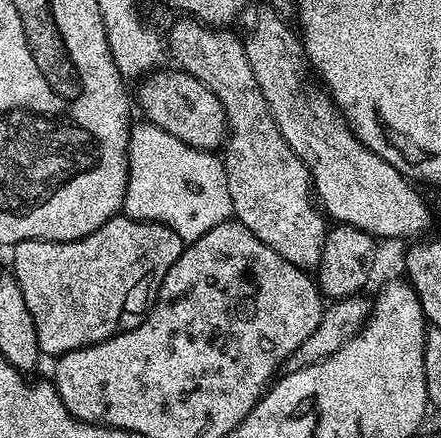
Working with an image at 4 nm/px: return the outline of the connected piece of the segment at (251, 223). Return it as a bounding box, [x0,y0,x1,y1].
[169,19,329,272]

